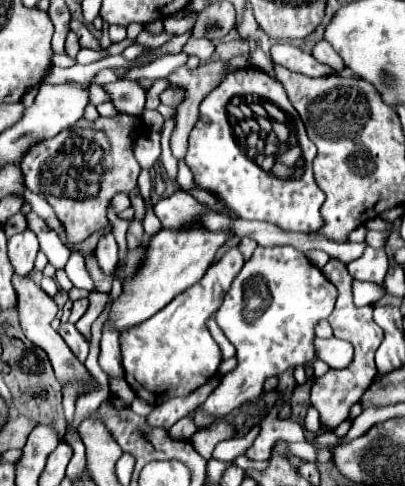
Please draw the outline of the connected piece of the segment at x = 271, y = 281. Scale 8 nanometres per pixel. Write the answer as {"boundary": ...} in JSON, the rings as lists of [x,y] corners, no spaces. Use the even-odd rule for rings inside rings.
{"boundary":[[[281,245],[281,247],[257,247],[251,259],[245,261],[243,269],[235,277],[229,293],[223,299],[223,305],[215,313],[215,321],[227,335],[227,339],[237,349],[237,367],[221,377],[217,389],[207,397],[203,403],[205,411],[215,413],[219,417],[229,415],[233,409],[263,393],[263,383],[267,377],[281,375],[287,367],[305,365],[315,359],[313,353],[313,327],[319,319],[329,317],[337,299],[335,285],[311,263],[307,257],[297,251],[295,247]]]}

